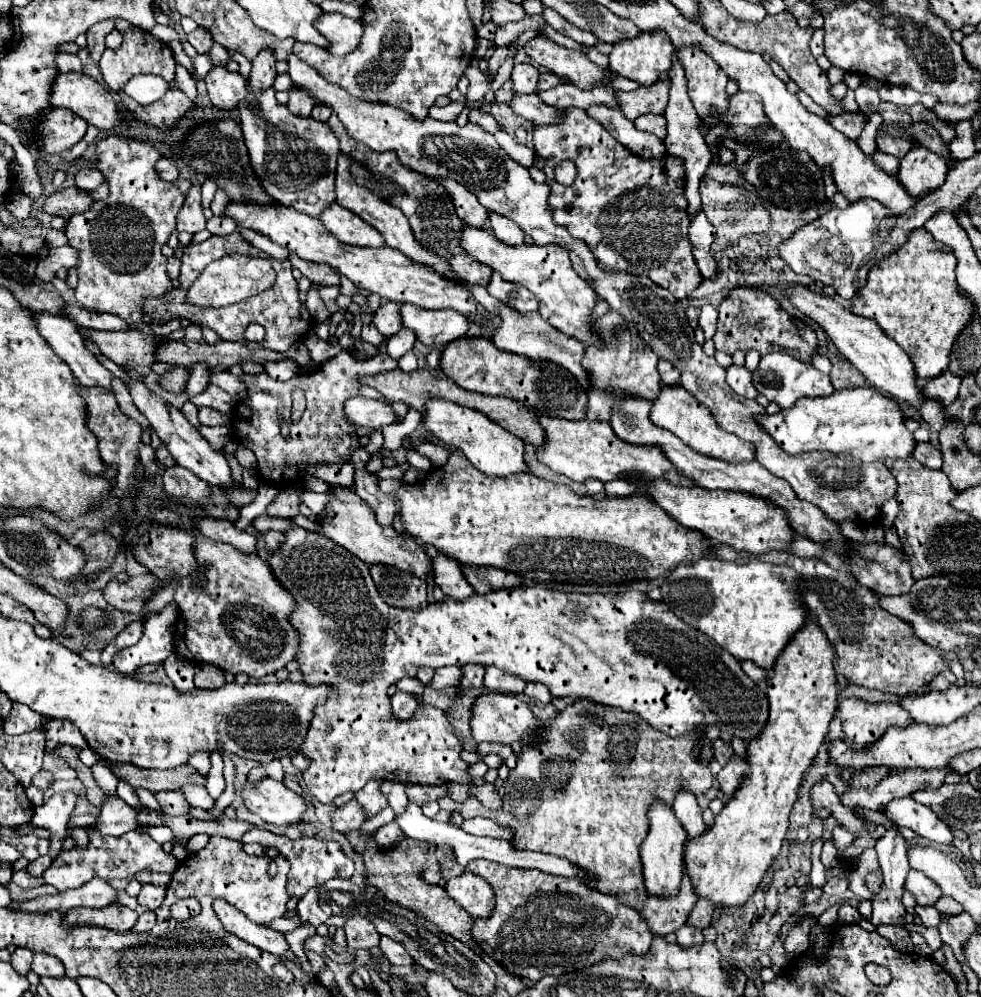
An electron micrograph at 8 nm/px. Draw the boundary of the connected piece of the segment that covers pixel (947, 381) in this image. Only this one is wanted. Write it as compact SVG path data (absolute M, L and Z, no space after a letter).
M945 371L939 377L933 377L931 381L927 381L927 385L923 387L923 393L927 393L927 397L933 395L941 399L945 405L951 405L957 399L959 383L961 383L961 377Z

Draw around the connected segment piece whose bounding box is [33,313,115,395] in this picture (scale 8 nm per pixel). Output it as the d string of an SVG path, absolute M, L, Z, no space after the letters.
M33 313L33 315L37 319L43 339L49 341L53 351L57 351L57 355L71 367L73 375L79 379L81 385L99 387L115 395L111 385L111 381L115 379L113 373L107 371L85 347L83 337L77 333L77 327L71 321L49 313Z

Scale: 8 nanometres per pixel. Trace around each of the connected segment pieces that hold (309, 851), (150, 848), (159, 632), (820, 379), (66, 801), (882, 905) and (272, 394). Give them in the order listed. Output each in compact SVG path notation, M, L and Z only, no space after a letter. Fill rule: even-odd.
M251 827L243 837L241 843L261 843L267 847L275 847L281 855L285 855L291 863L291 871L289 871L289 881L287 881L287 893L295 895L295 897L303 897L309 889L327 883L329 879L335 877L343 877L349 879L353 875L353 861L349 857L343 855L341 847L335 841L323 841L323 839L315 839L315 837L301 837L301 839L289 839L285 835L275 835L263 827Z
M129 831L121 837L101 837L99 833L89 833L89 847L73 847L71 851L61 853L51 863L51 867L43 873L43 879L45 883L53 885L57 891L67 891L67 889L81 887L93 877L133 879L133 875L143 869L153 873L173 873L177 865L179 861L171 853L165 853L163 847L157 841L153 841L149 835L143 835L137 831Z
M171 601L161 611L147 611L143 617L143 637L137 645L119 651L113 667L119 673L133 673L147 663L163 663L173 649L173 625L177 621L177 603Z
M781 351L761 357L759 367L753 373L753 383L761 395L765 395L769 401L775 401L781 409L789 409L799 397L825 397L835 391L827 375L819 373L813 365L801 363L795 357L789 357Z
M69 789L69 791L59 791L55 793L49 801L45 801L41 807L35 807L33 811L33 825L45 827L51 831L51 847L49 847L49 855L57 857L63 845L63 835L65 835L65 827L67 827L67 819L71 815L71 811L75 809L75 803L79 799L79 793Z
M889 829L885 837L877 841L875 851L879 855L883 885L881 891L873 897L873 913L867 919L873 925L899 925L901 915L905 913L905 907L901 905L903 883L907 871L911 869L907 861L907 843L895 829Z
M341 351L329 361L321 363L315 373L297 375L285 383L271 379L267 373L247 375L243 373L239 379L247 387L247 397L235 407L239 421L233 422L237 439L243 447L251 449L257 457L257 471L263 481L273 485L289 487L301 479L301 473L319 463L347 463L351 455L361 447L357 427L349 423L345 415L345 401L355 397L363 387L361 377L373 377L379 373L387 373L397 369L397 361L389 355L375 355L369 359L355 359L351 351ZM293 390L305 391L307 409L305 417L301 417L299 425L289 423L291 413L291 395ZM285 409L285 419L283 419ZM279 421L289 423L291 437L289 441L279 433Z

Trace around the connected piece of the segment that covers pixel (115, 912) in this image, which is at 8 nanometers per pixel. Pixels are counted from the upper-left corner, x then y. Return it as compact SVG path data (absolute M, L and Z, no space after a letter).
M109 905L103 909L75 907L73 911L69 911L69 915L65 915L65 923L67 925L97 925L97 927L107 927L107 929L123 933L135 925L137 917L139 915L133 909L123 905Z

